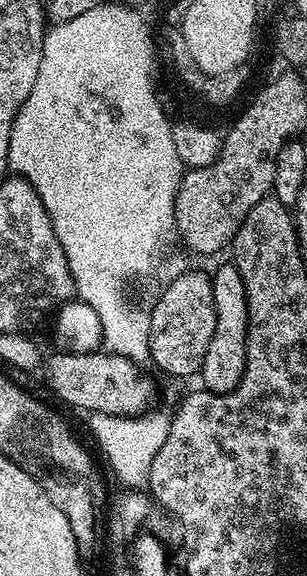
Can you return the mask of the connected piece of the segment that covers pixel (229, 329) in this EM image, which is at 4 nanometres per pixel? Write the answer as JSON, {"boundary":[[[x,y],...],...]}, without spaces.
{"boundary":[[[226,261],[210,275],[212,301],[216,305],[216,333],[208,341],[208,353],[204,353],[204,365],[200,372],[201,386],[216,394],[226,395],[240,381],[246,364],[246,334],[248,333],[248,297],[244,293],[244,280],[234,268],[233,262]]]}

